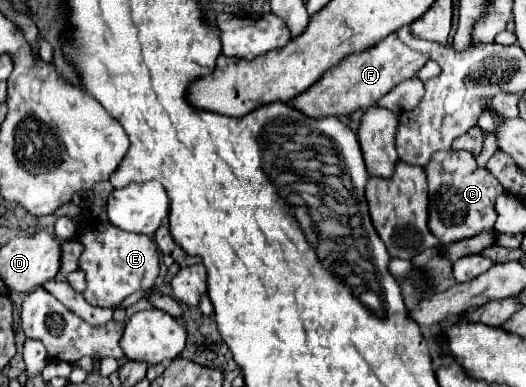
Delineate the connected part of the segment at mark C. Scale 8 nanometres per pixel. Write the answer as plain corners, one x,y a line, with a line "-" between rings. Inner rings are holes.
439,151
425,167
429,181
429,229
443,245
491,231
497,219
495,199
503,193
503,185
493,173
481,169
469,151

